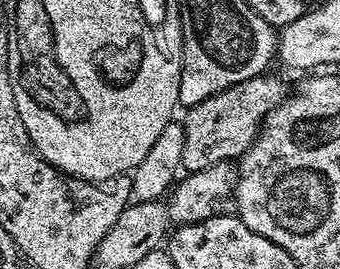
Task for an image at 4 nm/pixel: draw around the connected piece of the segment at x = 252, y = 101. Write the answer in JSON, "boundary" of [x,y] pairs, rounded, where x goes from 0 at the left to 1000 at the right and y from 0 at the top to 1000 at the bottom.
{"boundary":[[[771,271],[726,301],[703,301],[541,416],[535,625],[547,639],[609,628],[647,602],[706,595],[709,576],[756,517],[756,494],[785,431],[835,375],[844,323],[826,294]]]}

